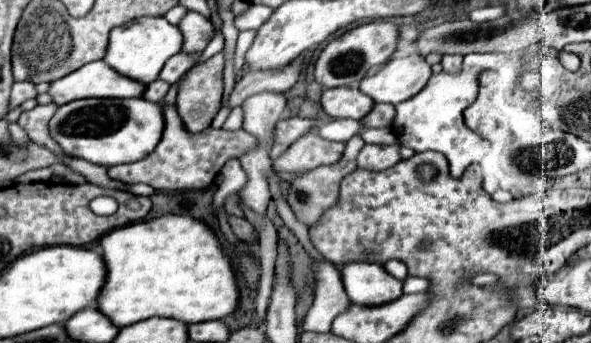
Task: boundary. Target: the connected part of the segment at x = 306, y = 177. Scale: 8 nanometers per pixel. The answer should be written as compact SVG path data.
M352 138L346 142L346 150L344 150L344 156L340 162L336 164L330 164L330 166L320 166L320 168L314 168L312 172L308 174L302 174L298 178L294 178L290 182L290 188L288 188L288 206L292 208L294 216L298 222L306 224L308 228L314 226L322 214L332 208L336 202L338 202L338 190L340 190L340 182L346 174L354 172L356 170L356 156L358 156L358 150L364 146L364 140L362 138Z

